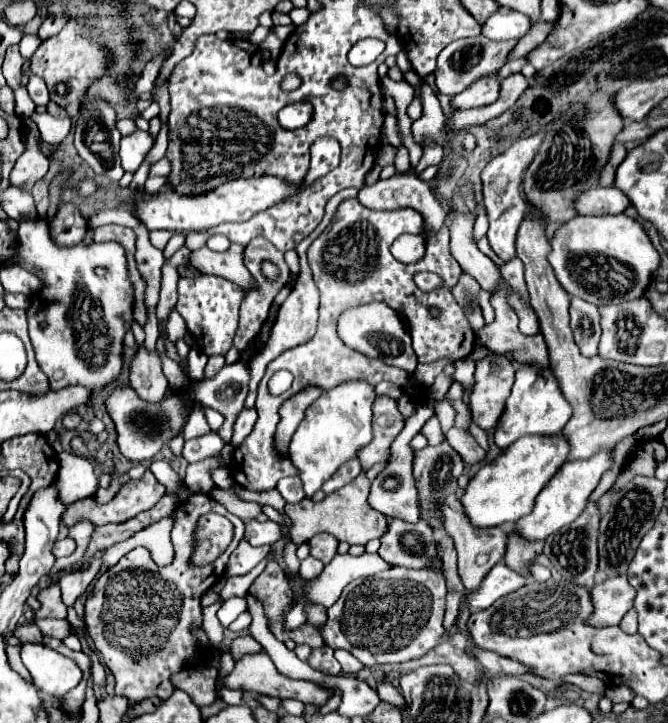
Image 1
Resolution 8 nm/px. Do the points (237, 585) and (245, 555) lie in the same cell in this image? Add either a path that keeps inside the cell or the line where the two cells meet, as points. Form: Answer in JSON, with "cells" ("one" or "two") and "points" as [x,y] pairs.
{"cells":"two","points":[[226,577],[229,578],[233,576],[243,576],[249,573],[259,563],[261,563],[269,555],[269,552],[271,551]]}

